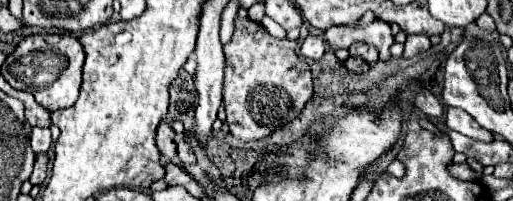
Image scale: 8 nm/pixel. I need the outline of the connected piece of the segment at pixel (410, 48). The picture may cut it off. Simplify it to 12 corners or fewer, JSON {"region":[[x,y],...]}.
{"region":[[408,34],[404,56],[424,52],[430,48],[426,34]]}

